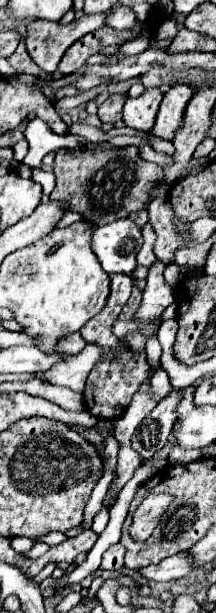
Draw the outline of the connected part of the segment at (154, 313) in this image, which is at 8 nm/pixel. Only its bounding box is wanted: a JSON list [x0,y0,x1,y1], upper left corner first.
[135,258,177,322]

